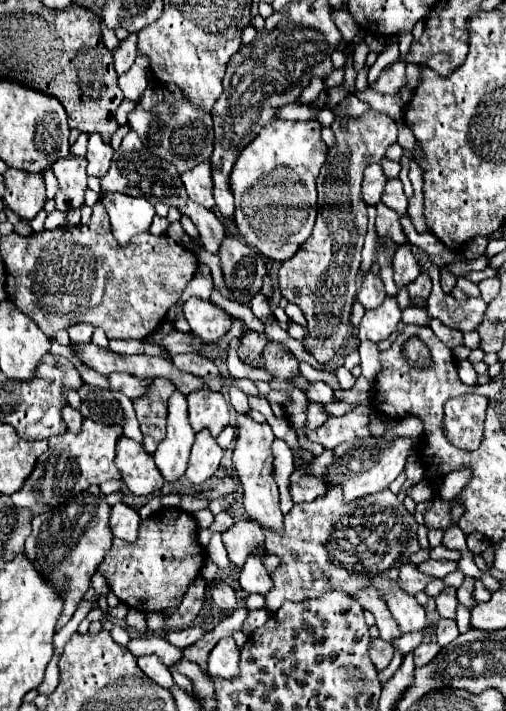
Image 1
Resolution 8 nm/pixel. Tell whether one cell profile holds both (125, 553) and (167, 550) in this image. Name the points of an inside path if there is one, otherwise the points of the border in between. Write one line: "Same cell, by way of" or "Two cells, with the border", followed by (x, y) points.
Same cell, by way of (126, 552)

